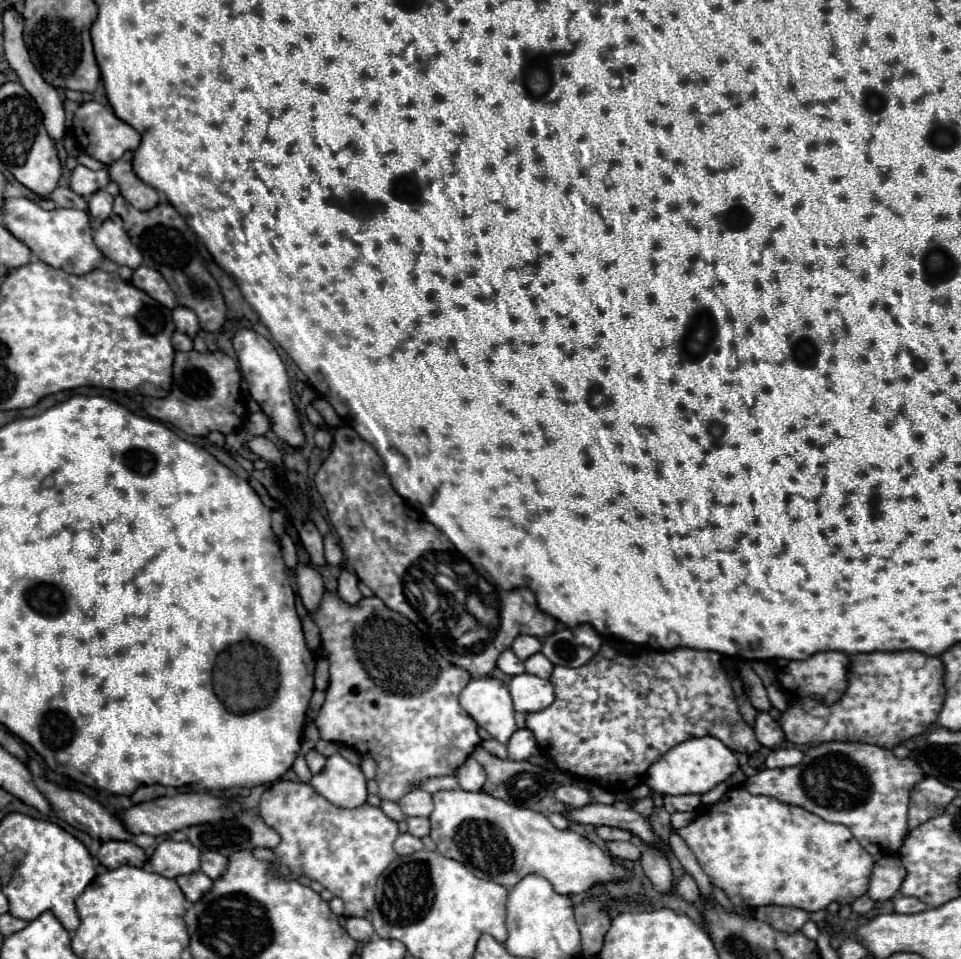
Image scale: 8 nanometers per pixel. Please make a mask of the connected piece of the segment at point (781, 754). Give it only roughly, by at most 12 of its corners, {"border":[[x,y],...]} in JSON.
{"border":[[773,748],[767,768],[795,766],[803,758],[797,748]]}

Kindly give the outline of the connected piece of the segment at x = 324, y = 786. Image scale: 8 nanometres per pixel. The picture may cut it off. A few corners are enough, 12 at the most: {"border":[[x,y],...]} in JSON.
{"border":[[341,754],[309,782],[341,808],[367,798],[365,776]]}

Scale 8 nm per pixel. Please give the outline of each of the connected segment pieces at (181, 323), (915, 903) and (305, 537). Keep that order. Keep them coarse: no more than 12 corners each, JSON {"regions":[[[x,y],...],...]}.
{"regions":[[[173,308],[179,332],[195,338],[199,320],[189,308]],[[897,896],[895,912],[915,914],[929,906],[913,896]],[[307,520],[299,530],[311,562],[325,564],[323,536]]]}

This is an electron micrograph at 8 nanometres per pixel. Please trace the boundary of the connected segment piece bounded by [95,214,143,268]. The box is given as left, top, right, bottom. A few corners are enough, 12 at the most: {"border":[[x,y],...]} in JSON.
{"border":[[111,214],[95,232],[95,244],[111,262],[137,268],[141,252],[123,220]]}

